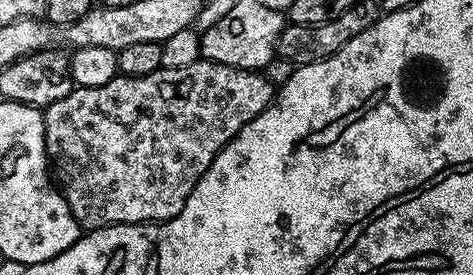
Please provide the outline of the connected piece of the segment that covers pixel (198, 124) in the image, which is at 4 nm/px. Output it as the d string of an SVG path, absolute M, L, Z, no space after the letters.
M198 59L183 69L163 67L147 77L117 74L107 85L74 86L72 93L44 108L45 148L52 174L61 196L67 201L75 221L86 232L117 223L160 223L175 218L199 177L211 161L275 98L274 84L264 74L240 71L231 65L219 65Z

